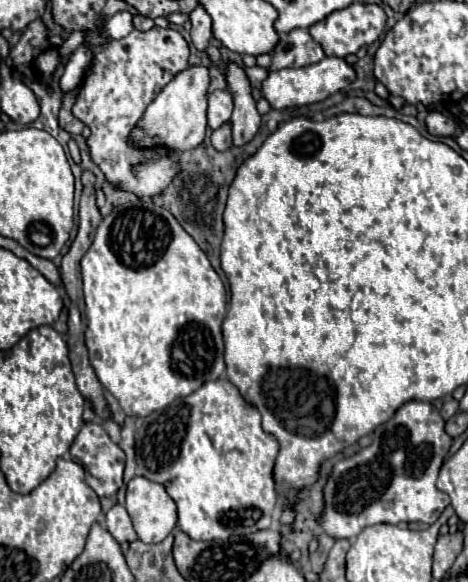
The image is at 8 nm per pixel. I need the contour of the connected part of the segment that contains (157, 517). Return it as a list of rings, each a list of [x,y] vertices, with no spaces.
[[[132,478],[126,490],[126,510],[138,538],[146,544],[162,542],[176,526],[176,504],[166,488],[148,478]]]

